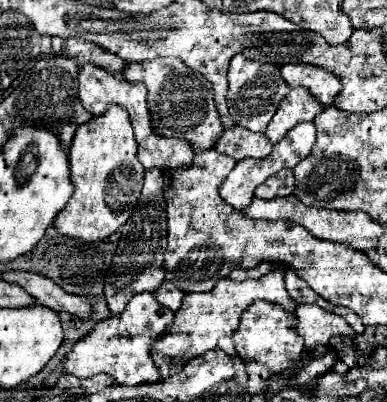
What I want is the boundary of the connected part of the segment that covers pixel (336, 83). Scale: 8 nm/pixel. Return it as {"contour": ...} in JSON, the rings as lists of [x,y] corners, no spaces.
{"contour":[[[288,63],[282,67],[282,79],[292,87],[308,87],[322,105],[332,105],[334,97],[342,91],[342,81],[334,73],[316,65]]]}

